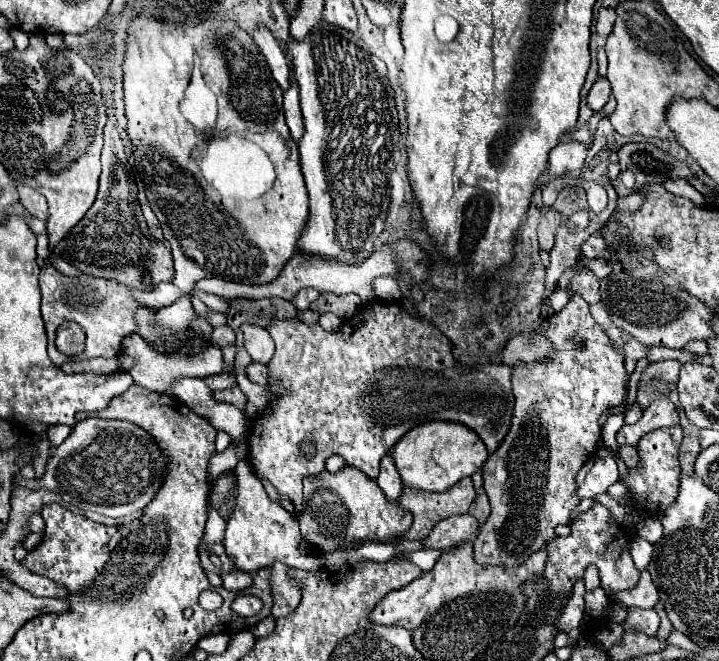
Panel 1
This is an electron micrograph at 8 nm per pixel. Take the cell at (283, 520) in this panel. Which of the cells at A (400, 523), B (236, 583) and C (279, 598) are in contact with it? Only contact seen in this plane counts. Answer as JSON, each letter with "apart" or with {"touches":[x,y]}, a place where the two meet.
{"A":{"touches":[299,527]},"B":{"touches":[244,571]},"C":{"touches":[279,561]}}

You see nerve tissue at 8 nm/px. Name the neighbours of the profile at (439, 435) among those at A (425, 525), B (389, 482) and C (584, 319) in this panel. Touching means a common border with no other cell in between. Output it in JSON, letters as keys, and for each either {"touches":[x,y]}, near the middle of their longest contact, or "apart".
{"A":{"touches":[436,491]},"B":{"touches":[397,469]},"C":{"touches":[484,461]}}

